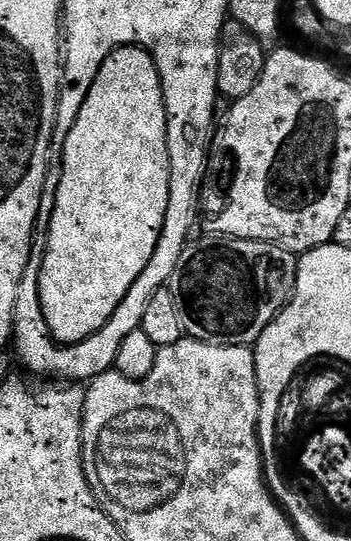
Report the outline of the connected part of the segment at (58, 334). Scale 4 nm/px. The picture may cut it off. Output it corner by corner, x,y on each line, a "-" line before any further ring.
124,45
103,59
103,67
99,67
99,75
95,75
95,83
87,91
87,99
83,99
83,107
79,107
79,115
75,119
75,127
67,135
67,143
61,152
63,175
59,179
59,191
55,195
55,211
51,215
51,231
47,239
47,251
43,259
43,267
39,275
39,291
43,315
47,319
49,334
58,345
74,345
91,335
95,335
115,315
115,307
123,303
123,295
131,291
131,283
143,275
143,267
151,263
151,255
155,255
155,247
159,243
159,235
163,231
163,219
167,215
167,199
169,198
169,140
167,139
167,111
163,99
163,87
157,70
157,60
149,54
148,49
139,45

